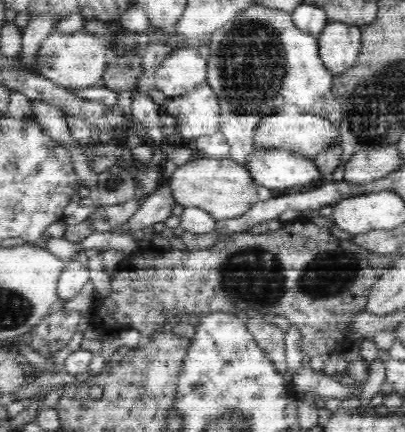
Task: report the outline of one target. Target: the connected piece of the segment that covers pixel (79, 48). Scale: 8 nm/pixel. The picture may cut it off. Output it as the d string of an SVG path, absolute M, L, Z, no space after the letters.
M53 29L44 38L31 70L70 91L82 90L90 88L90 86L96 87L98 80L103 78L108 62L108 49L105 47L102 37L94 37L92 33L88 33L84 29L67 35Z

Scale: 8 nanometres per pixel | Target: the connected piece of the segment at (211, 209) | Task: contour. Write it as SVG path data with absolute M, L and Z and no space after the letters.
M196 158L178 166L170 177L170 190L175 202L183 208L200 208L216 220L228 220L246 214L258 204L258 189L248 169L231 158Z

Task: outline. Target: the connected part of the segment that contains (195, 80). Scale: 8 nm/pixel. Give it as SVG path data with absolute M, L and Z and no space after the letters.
M174 49L158 65L154 74L155 88L166 97L180 96L207 82L207 61L197 49Z

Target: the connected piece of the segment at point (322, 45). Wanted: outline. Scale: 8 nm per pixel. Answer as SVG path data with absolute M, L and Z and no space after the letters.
M329 21L316 37L319 56L334 75L346 72L358 60L362 44L361 27Z

